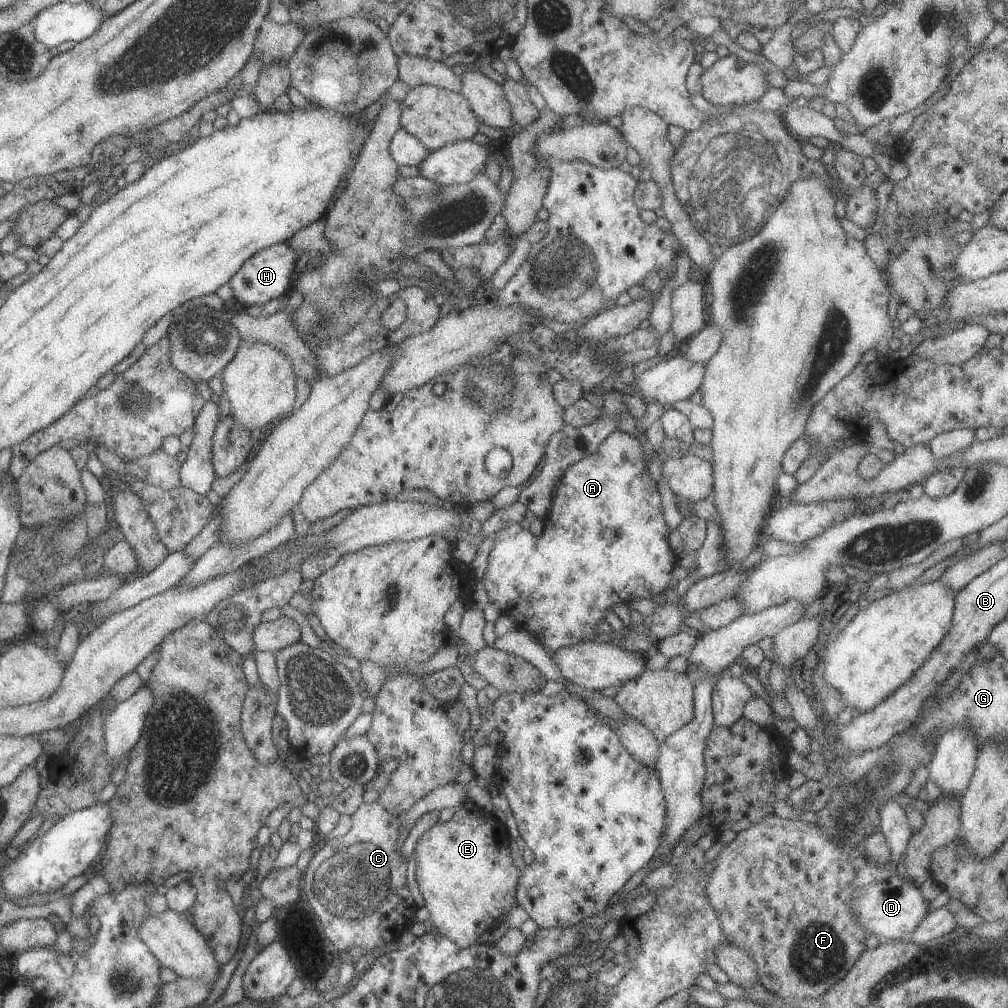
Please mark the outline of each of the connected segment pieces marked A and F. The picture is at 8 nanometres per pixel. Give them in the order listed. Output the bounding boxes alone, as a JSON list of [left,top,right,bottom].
[[481,430,677,655],[704,814,868,1000]]

